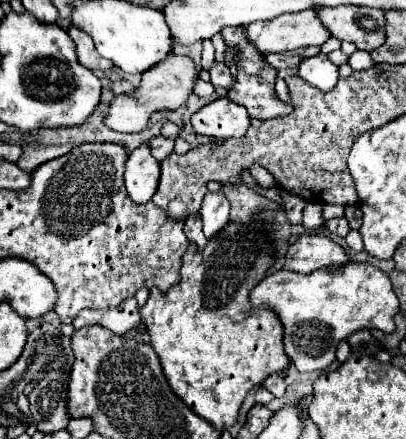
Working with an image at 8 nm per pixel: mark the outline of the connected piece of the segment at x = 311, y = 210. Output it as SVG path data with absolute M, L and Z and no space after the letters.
M308 202L306 208L304 208L304 220L302 220L302 226L312 230L316 226L322 226L324 224L324 218L322 218L322 204L318 202Z

